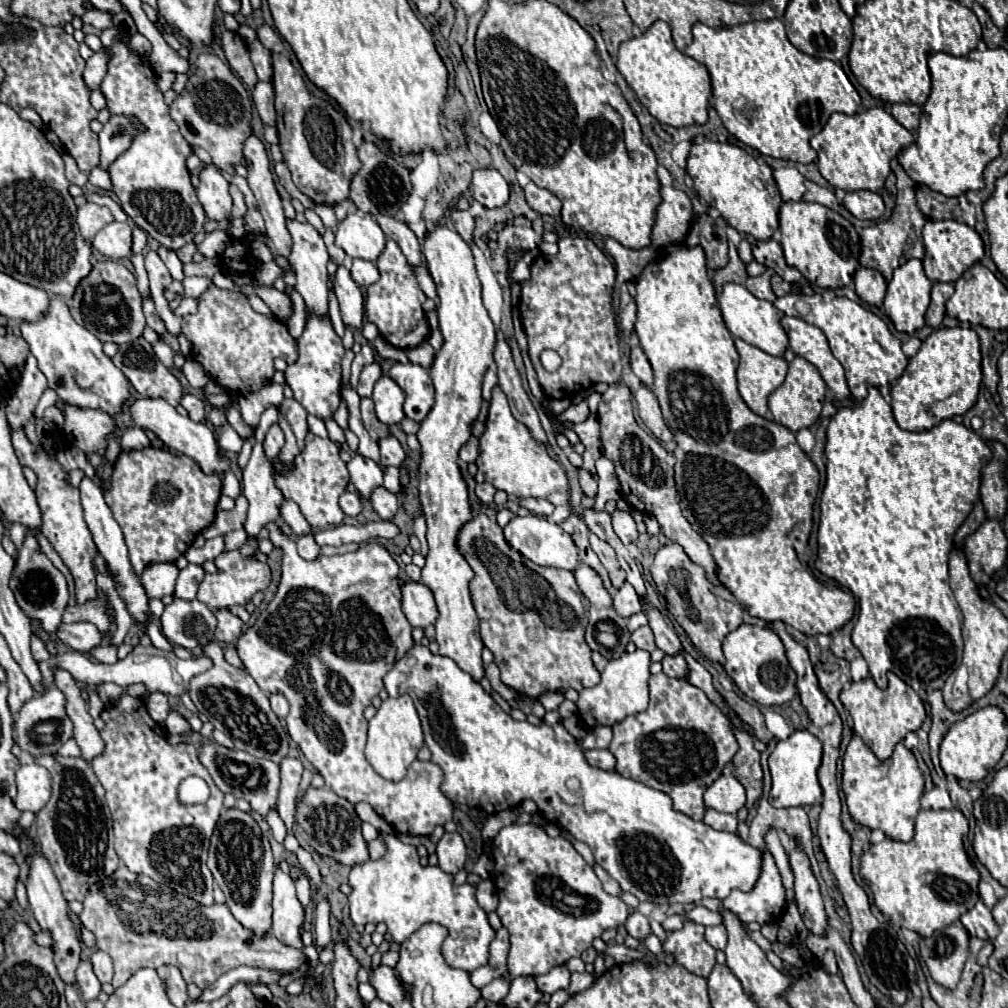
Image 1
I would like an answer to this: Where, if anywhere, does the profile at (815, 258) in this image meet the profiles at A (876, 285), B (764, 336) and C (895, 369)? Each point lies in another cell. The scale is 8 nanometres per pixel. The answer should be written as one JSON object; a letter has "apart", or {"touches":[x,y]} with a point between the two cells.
{"A":{"touches":[854,274]},"B":"apart","C":{"touches":[826,288]}}

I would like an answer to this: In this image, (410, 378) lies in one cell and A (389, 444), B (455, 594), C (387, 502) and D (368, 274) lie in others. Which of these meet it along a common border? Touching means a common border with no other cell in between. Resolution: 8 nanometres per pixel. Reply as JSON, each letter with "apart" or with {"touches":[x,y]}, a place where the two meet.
{"A":"apart","B":{"touches":[434,395]},"C":"apart","D":"apart"}

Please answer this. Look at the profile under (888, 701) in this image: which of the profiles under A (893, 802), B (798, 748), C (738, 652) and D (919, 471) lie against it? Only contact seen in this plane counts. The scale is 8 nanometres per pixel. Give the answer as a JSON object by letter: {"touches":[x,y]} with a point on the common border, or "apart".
{"A":{"touches":[872,751]},"B":"apart","C":"apart","D":{"touches":[887,681]}}

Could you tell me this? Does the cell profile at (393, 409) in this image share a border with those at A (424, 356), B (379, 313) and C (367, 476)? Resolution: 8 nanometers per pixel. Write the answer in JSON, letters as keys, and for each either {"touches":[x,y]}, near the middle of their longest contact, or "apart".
{"A":"apart","B":"apart","C":"apart"}

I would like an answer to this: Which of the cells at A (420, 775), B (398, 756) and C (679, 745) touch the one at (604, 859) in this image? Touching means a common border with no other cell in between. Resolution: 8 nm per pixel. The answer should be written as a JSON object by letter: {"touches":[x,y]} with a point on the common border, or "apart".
{"A":{"touches":[441,781]},"B":{"touches":[416,711]},"C":{"touches":[658,791]}}

